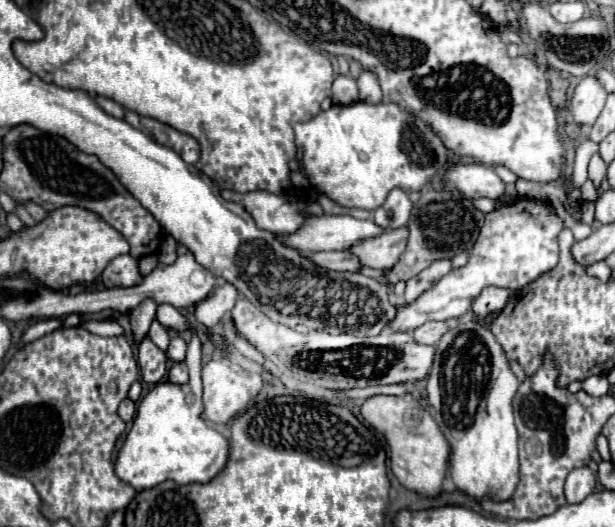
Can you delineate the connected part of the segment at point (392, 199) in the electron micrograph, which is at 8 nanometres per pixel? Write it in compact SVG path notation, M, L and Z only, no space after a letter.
M394 188L388 196L388 200L374 210L374 222L384 230L396 230L408 224L408 216L412 210L412 202L408 200L408 194L400 188Z

